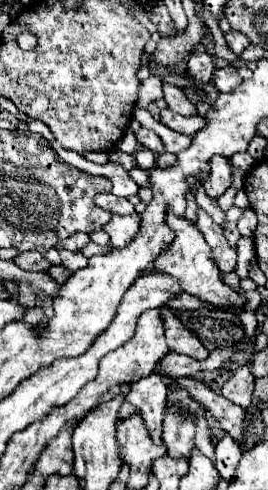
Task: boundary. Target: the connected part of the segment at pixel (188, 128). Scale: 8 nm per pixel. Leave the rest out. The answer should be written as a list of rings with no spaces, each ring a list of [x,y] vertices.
[[[162,109],[160,111],[160,121],[166,127],[170,127],[170,129],[182,133],[182,135],[188,135],[188,137],[192,137],[194,133],[198,133],[206,125],[206,121],[200,115],[198,117],[182,117],[182,115],[174,113],[172,109]]]

